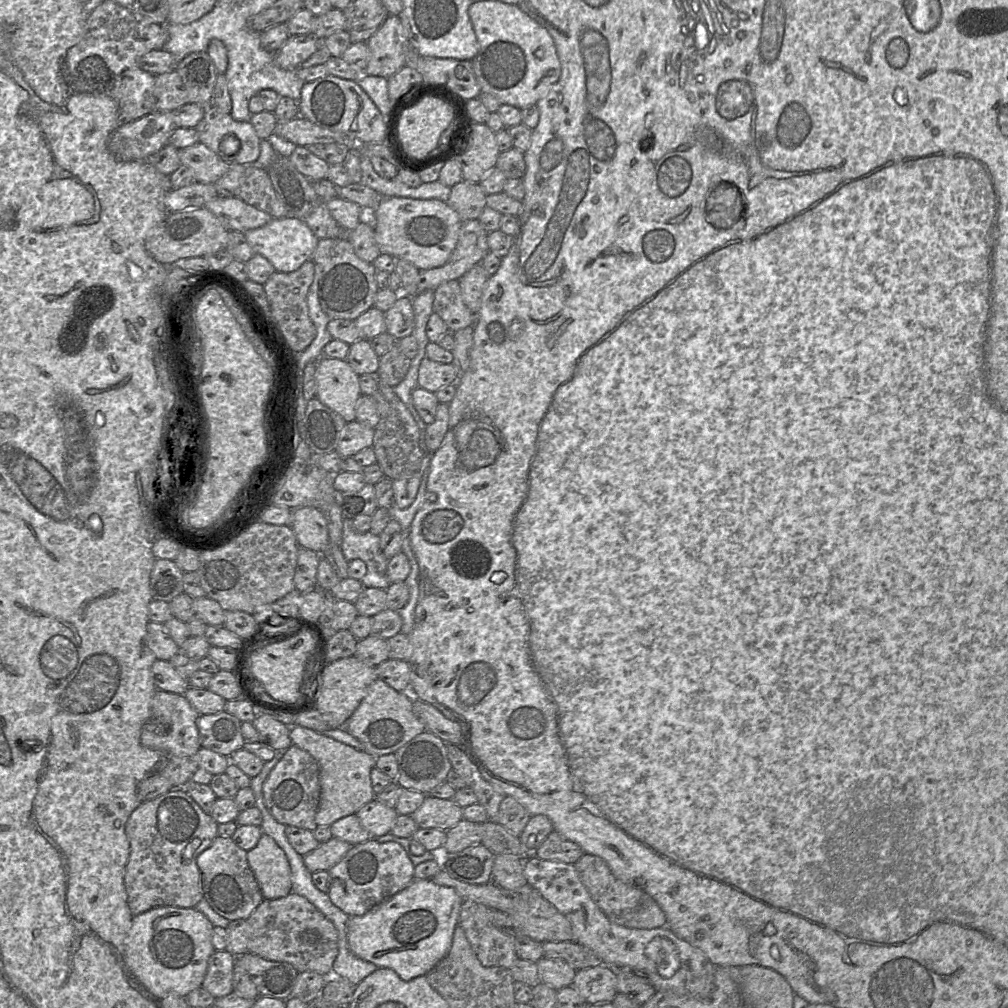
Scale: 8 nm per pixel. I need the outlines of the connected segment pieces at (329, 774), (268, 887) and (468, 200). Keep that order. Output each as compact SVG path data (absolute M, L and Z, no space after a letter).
M301 726L289 728L292 744L307 751L319 765L320 800L315 816L318 826L331 826L343 817L356 814L361 807L375 798L371 783L371 770L376 764L375 756L334 740L324 732Z
M262 834L256 846L247 851L247 861L264 899L277 899L292 893L289 861L269 835Z
M462 180L451 187L448 205L462 221L478 219L486 207L487 194L479 182Z

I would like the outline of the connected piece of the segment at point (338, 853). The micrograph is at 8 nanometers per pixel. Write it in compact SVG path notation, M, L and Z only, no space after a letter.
M332 837L313 851L303 856L304 865L311 872L328 871L338 864L341 859L353 848L354 845Z

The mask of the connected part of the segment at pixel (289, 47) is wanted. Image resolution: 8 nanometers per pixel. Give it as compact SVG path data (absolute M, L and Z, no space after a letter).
M313 34L290 35L283 46L274 52L275 63L286 70L296 70L322 44Z

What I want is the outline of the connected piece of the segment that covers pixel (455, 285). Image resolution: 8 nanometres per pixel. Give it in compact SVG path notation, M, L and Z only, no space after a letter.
M458 280L444 282L434 290L432 309L433 313L437 314L444 321L450 333L473 326L475 321L475 315L463 302Z

